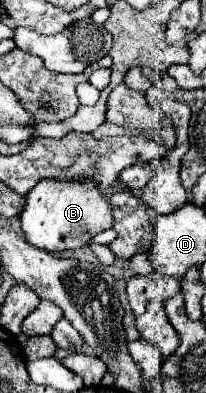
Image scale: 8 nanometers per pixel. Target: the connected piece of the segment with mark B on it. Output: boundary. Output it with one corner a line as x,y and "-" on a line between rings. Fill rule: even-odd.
39,182
27,196
25,208
19,214
21,222
27,222
27,240
33,246
51,252
77,250
91,242
97,232
113,226
111,208
105,194
99,194
91,182

